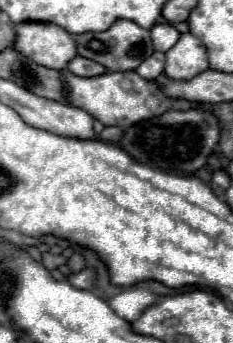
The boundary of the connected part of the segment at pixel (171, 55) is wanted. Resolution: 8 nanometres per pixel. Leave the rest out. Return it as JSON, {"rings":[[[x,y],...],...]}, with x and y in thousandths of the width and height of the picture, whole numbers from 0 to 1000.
{"rings":[[[824,96],[773,102],[764,125],[712,155],[704,219],[747,236],[815,236],[893,201],[893,160],[867,120]]]}

